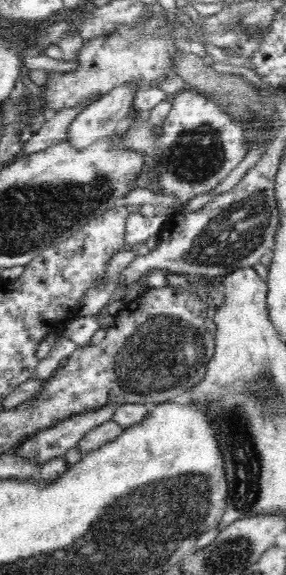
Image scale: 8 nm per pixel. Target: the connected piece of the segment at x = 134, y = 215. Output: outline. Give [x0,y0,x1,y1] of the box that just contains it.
[125,209,168,248]

